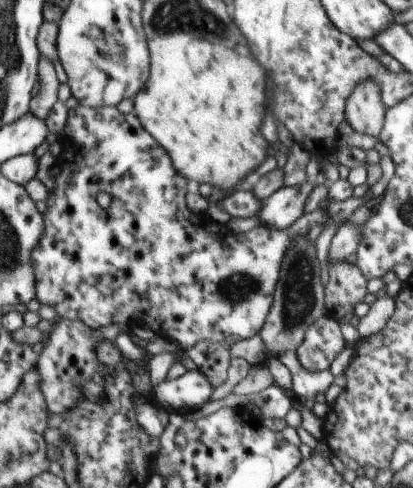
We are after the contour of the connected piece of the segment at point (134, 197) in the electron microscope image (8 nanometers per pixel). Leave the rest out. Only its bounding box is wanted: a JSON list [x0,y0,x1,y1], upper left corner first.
[32,103,374,349]

